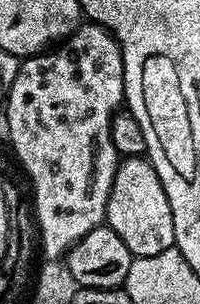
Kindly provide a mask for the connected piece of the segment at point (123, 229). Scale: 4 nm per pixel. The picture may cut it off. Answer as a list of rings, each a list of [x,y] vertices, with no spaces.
[[[145,156],[119,160],[118,170],[112,179],[112,191],[108,195],[105,224],[112,231],[116,231],[116,235],[120,235],[120,239],[124,239],[124,247],[128,247],[128,251],[134,257],[160,255],[160,251],[175,248],[176,227],[172,223],[172,207],[168,203],[168,195],[164,195],[160,175],[156,175],[156,171]]]

